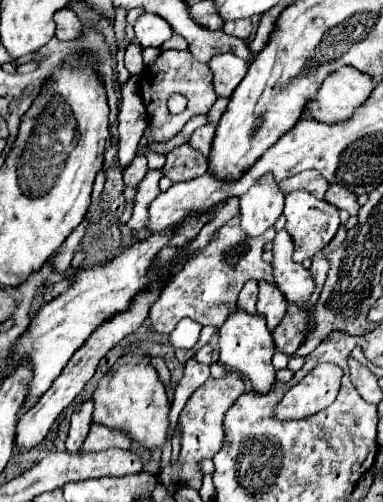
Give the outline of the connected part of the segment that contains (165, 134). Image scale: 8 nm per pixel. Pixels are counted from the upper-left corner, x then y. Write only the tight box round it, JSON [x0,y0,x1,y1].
[138,50,216,143]

